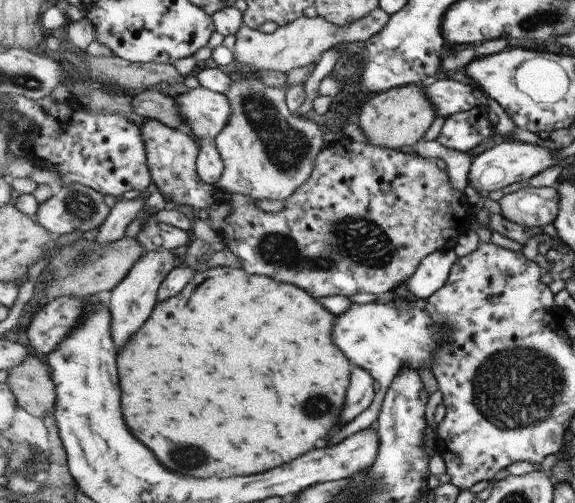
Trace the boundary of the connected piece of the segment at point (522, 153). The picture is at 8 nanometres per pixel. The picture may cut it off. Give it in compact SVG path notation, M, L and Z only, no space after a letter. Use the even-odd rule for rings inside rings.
M502 141L473 159L469 168L468 183L479 193L488 194L493 190L502 189L511 183L519 183L536 173L541 173L553 167L554 162L558 162L555 160L555 152L551 153L547 147L518 141Z

